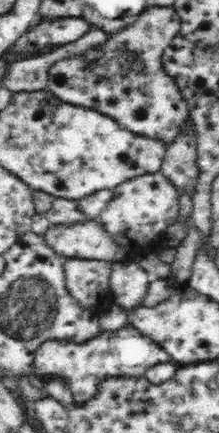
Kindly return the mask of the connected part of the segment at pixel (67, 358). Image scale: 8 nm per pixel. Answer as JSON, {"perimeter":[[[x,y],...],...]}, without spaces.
{"perimeter":[[[128,323],[116,331],[100,330],[95,336],[83,342],[64,339],[47,339],[39,343],[34,352],[27,373],[45,378],[53,376],[63,381],[72,394],[74,403],[88,403],[100,390],[102,381],[112,377],[144,377],[144,373],[159,363],[168,363],[171,357],[162,349],[162,344],[152,342],[147,335],[142,335],[132,324]]]}

